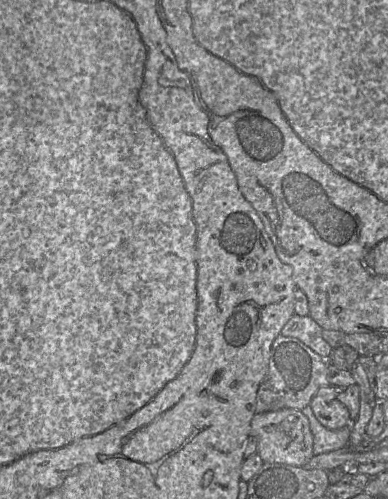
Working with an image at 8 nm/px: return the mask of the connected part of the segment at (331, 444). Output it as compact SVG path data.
M310 404L301 411L309 419L311 432L313 434L314 455L342 449L350 444L351 424L340 429L331 430L318 421Z

